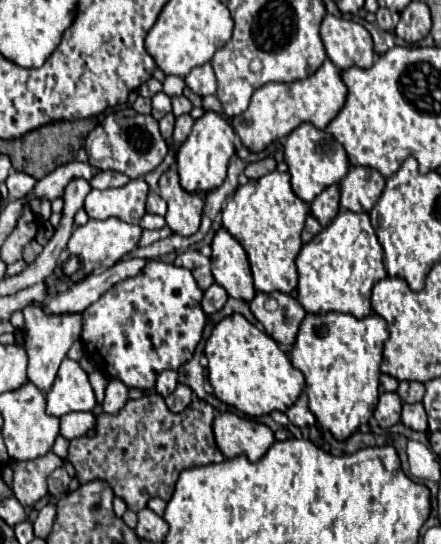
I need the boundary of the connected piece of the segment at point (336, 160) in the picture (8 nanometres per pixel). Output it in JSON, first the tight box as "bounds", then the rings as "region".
{"bounds":[285,124,349,202],"region":[[[301,124],[287,136],[285,162],[289,166],[293,192],[305,202],[311,202],[331,184],[339,184],[343,176],[349,172],[349,158],[345,148],[331,134],[315,128],[313,124]]]}

